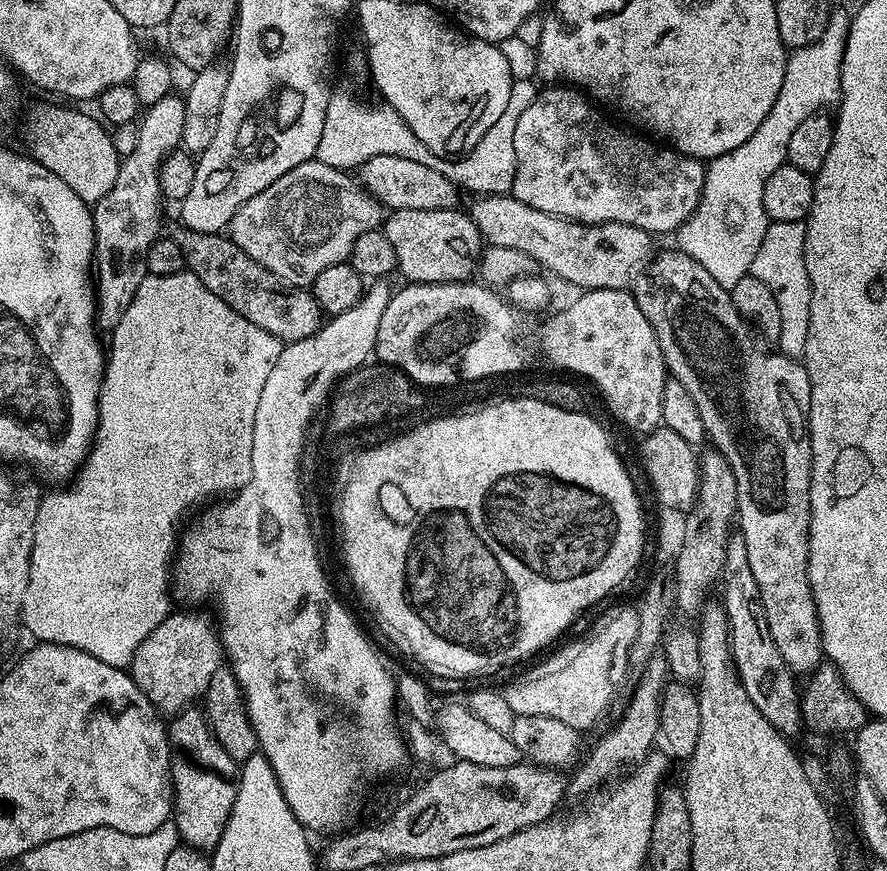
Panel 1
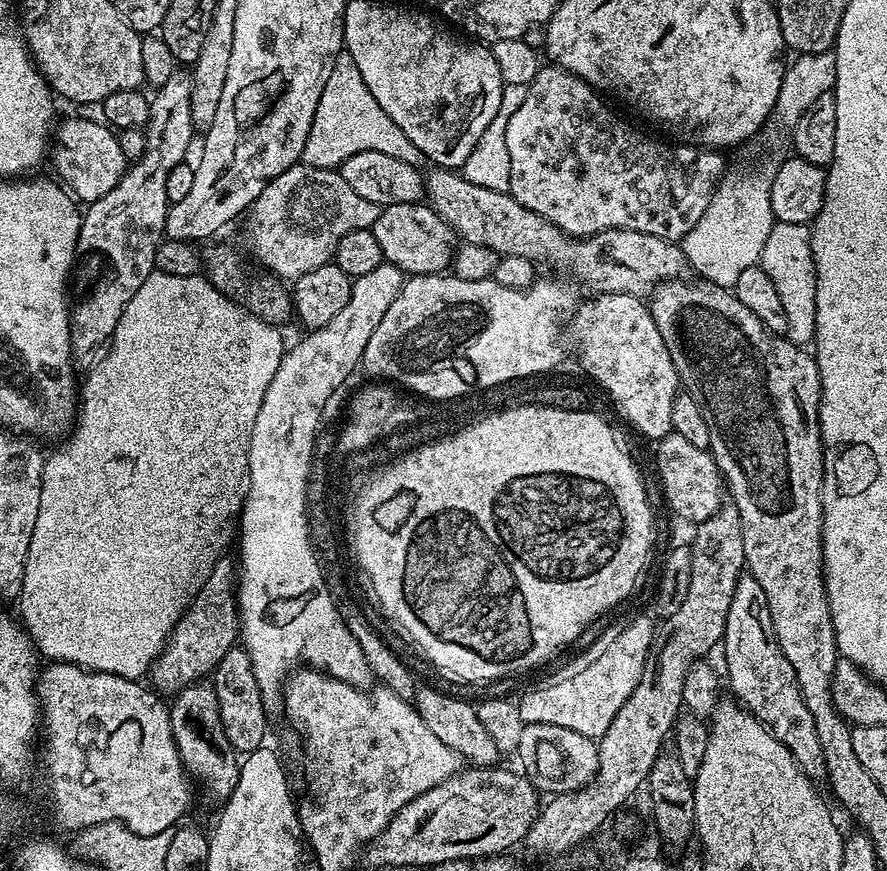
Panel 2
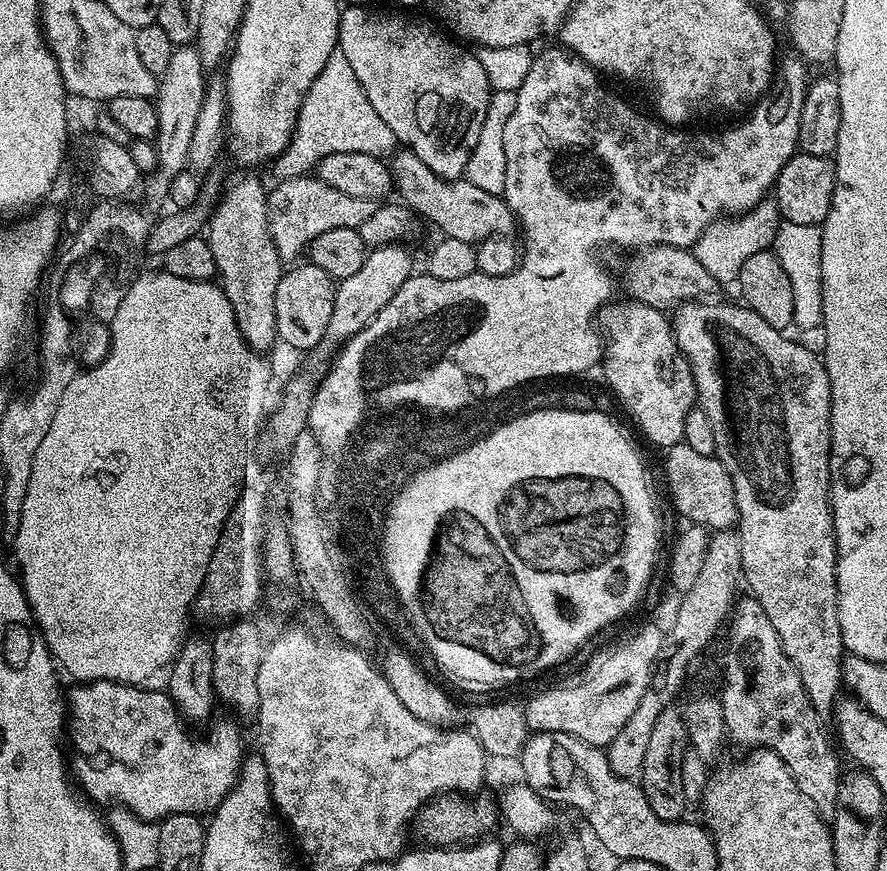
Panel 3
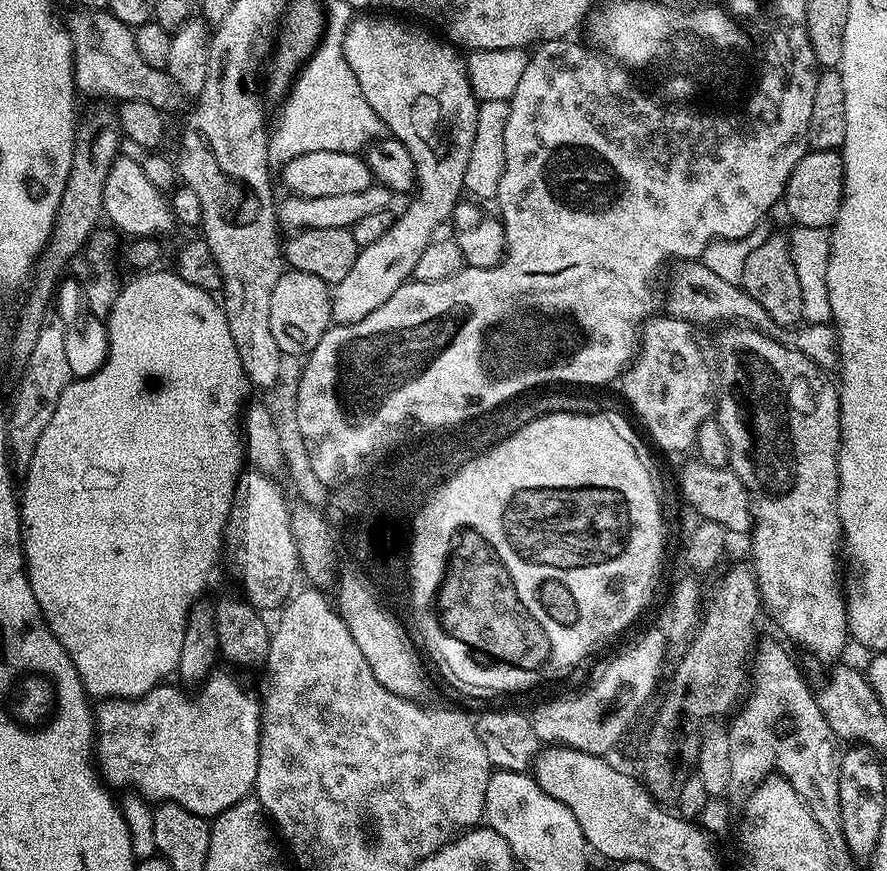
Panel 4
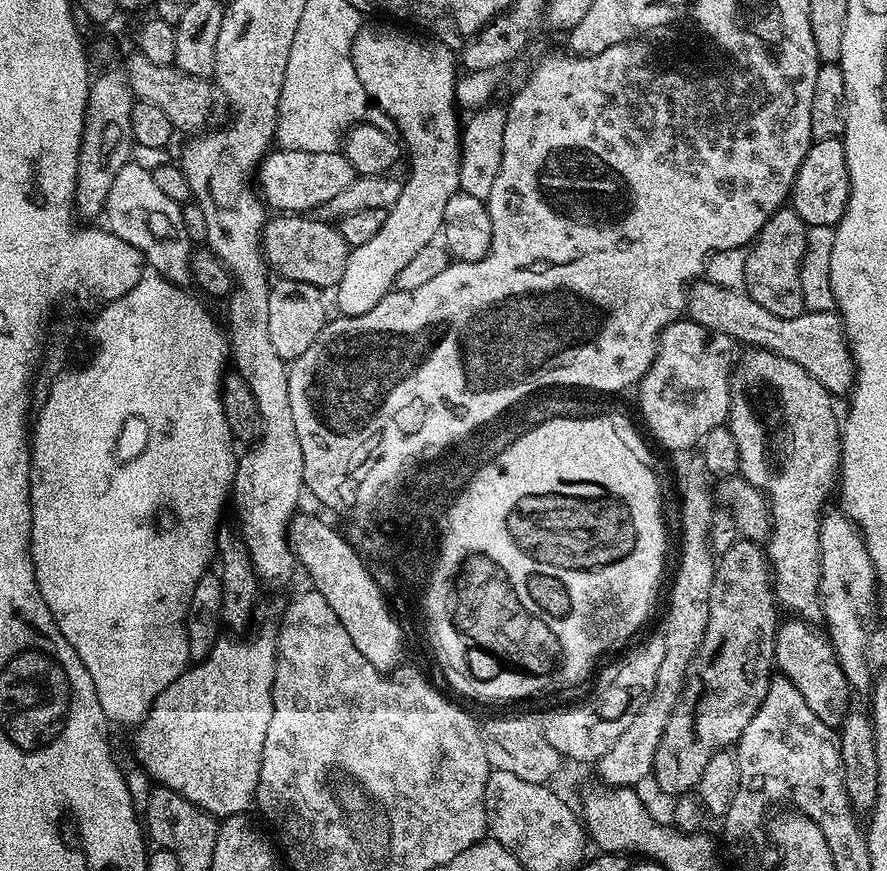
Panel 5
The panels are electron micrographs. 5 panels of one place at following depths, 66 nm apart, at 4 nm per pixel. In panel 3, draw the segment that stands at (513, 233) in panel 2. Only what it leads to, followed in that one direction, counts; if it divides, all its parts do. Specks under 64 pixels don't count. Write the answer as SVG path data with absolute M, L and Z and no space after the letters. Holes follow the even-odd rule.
M407 150L397 151L391 157L390 171L398 196L400 192L399 199L417 217L424 219L425 216L434 227L441 228L444 231L441 233L447 238L458 238L458 242L475 246L483 240L511 237L515 228L517 231L518 221L503 196L486 194L486 190L474 186L466 178L443 180L418 158L418 154ZM655 244L652 248L641 248L624 272L624 288L633 301L648 304L661 310L675 309L686 300L712 298L718 289L718 282L698 262L695 251Z

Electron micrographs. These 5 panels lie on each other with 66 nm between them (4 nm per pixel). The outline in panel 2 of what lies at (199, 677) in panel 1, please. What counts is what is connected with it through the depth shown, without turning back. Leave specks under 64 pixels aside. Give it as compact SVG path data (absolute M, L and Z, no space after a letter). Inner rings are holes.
M220 560L211 565L200 592L188 603L188 611L172 627L164 648L156 655L150 669L150 684L157 693L175 694L186 685L207 677L218 666L222 654L232 648L240 635L238 607L238 568Z

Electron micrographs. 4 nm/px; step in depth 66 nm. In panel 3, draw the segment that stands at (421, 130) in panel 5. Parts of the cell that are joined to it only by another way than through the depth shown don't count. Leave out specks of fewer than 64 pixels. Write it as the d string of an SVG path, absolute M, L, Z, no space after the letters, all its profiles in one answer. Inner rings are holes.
M346 6L340 14L338 50L350 63L366 98L370 98L370 106L374 106L382 122L390 126L397 141L407 151L418 154L418 158L443 180L461 179L492 104L493 89L488 76L472 50L470 52L462 48L463 45L450 42L447 33L426 22L414 20L410 17L413 15L397 13L371 12L362 6ZM399 243L385 244L382 248L371 249L367 253L365 262L350 278L339 281L336 285L334 298L334 314L330 314L330 326L326 326L324 339L314 350L314 356L323 362L331 361L334 353L358 330L362 330L376 317L378 310L398 294L402 282L413 275L412 256Z

